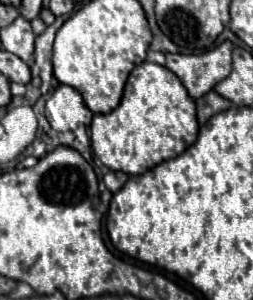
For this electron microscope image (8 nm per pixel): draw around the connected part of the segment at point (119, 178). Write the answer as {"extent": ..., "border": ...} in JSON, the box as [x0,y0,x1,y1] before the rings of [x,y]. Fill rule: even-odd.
{"extent":[104,172,128,192],"border":[[[108,172],[108,174],[104,176],[104,184],[106,184],[106,188],[108,188],[110,192],[118,192],[118,190],[124,186],[126,180],[128,180],[128,176],[126,176],[124,172]]]}

